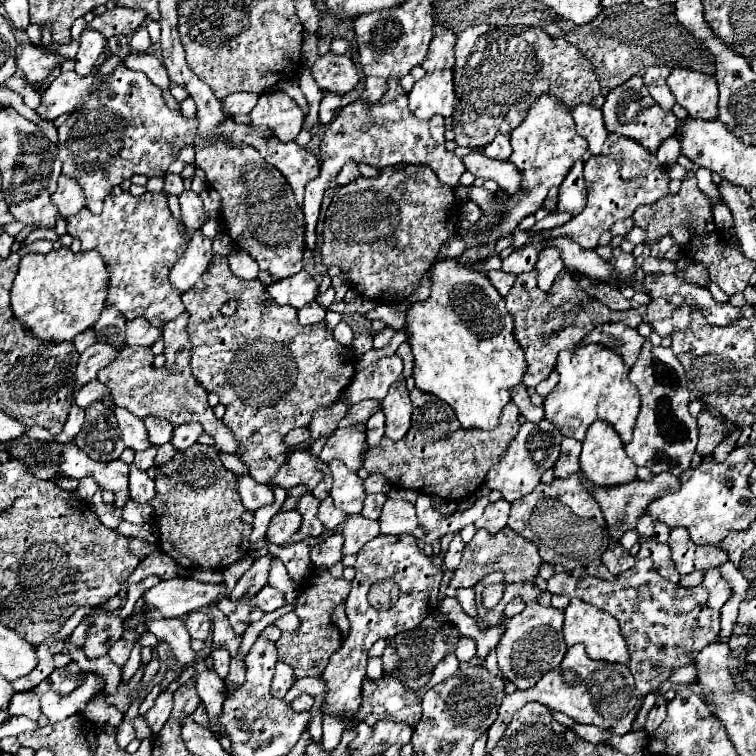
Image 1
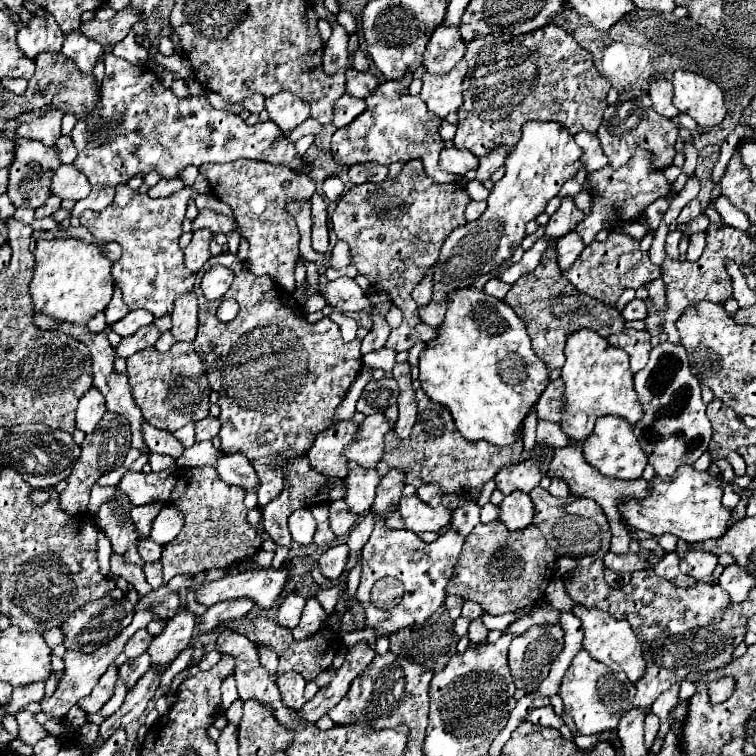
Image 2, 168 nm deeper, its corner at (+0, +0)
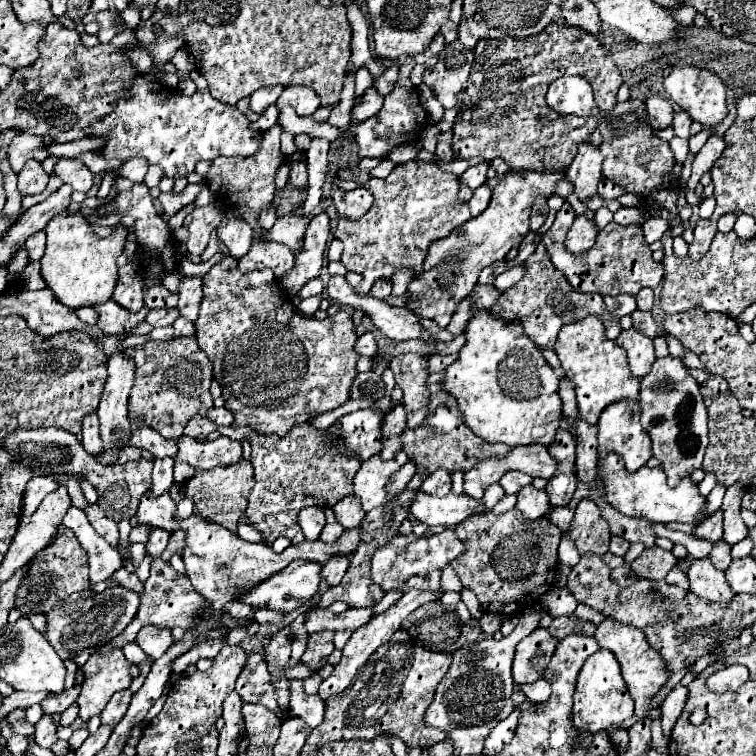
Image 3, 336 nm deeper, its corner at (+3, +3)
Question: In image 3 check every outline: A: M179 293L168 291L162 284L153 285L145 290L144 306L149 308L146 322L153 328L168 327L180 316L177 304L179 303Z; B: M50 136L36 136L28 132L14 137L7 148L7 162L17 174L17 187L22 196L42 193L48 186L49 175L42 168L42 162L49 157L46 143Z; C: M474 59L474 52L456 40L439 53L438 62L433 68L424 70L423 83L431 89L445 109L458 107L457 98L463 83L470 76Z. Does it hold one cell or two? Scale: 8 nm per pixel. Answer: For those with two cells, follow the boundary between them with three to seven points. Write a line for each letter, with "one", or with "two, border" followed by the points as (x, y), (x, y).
A: two, border (176, 307), (154, 307), (149, 309)
B: two, border (41, 162), (29, 159), (18, 174)
C: one

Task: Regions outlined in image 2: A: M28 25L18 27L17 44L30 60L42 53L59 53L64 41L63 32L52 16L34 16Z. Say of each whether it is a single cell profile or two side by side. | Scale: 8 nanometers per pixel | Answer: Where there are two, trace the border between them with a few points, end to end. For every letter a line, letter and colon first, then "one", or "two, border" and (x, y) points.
A: one

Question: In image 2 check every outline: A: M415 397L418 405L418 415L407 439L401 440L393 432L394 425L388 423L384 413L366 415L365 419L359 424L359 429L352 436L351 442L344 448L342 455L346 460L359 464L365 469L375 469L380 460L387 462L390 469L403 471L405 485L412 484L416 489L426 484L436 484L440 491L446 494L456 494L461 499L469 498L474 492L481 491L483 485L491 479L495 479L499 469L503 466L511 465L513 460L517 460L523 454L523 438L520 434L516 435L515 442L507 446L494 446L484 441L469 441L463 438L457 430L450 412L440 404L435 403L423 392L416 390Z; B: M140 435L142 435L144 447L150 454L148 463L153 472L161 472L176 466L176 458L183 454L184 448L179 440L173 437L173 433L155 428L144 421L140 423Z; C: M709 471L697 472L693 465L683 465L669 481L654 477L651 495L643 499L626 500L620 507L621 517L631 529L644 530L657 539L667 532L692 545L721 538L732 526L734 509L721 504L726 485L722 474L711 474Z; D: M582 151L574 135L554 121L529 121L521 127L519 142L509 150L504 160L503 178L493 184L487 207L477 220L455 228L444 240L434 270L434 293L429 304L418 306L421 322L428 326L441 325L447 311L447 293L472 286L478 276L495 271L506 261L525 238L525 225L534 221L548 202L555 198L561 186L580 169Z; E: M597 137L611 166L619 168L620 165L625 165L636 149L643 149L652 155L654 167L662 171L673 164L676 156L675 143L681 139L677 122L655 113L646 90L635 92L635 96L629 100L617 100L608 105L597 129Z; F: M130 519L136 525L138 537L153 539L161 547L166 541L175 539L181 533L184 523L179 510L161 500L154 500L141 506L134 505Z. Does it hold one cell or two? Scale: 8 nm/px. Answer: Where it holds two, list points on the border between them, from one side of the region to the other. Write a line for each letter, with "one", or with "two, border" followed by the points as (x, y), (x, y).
A: two, border (391, 428), (383, 436), (382, 459)
B: two, border (150, 454), (167, 453), (175, 459)
C: one
D: one
E: one
F: two, border (166, 505), (152, 519), (148, 536)

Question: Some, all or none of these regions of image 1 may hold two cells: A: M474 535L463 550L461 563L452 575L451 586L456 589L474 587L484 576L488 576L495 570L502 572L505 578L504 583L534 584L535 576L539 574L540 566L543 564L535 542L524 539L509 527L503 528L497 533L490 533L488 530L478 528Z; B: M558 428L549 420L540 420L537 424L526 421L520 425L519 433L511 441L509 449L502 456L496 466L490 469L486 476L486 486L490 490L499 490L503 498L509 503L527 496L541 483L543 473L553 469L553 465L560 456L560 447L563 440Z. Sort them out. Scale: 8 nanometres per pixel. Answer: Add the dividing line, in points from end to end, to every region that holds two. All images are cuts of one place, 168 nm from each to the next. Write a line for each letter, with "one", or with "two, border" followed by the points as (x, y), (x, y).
A: one
B: one

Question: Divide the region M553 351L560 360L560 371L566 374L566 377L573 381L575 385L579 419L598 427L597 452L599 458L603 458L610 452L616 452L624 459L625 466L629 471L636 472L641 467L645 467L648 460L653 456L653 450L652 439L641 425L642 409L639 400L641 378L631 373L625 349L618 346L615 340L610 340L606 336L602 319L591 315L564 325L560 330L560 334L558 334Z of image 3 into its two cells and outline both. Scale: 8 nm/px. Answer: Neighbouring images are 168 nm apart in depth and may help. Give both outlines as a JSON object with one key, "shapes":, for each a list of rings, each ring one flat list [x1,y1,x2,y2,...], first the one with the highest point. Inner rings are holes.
{"shapes":[[[591,315,564,325,553,351,560,360,560,371,575,385,579,419,597,425,600,414,608,405,639,399,641,378,631,373,625,349,606,336,600,317]],[[639,399,616,401,604,409,597,421,597,452,600,459,610,452,616,452,624,459,625,466,631,472,636,472,646,466,653,456,652,439,641,425,641,412]]]}

